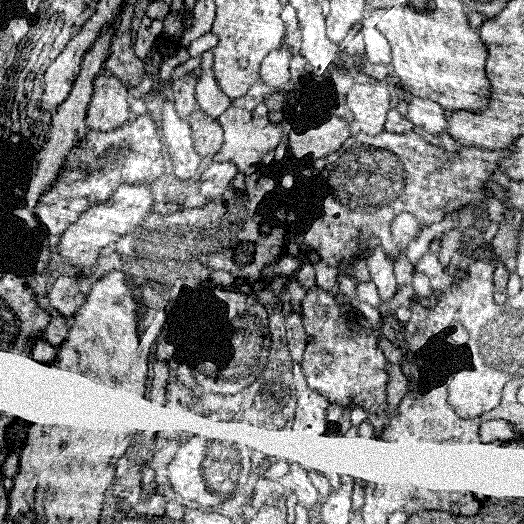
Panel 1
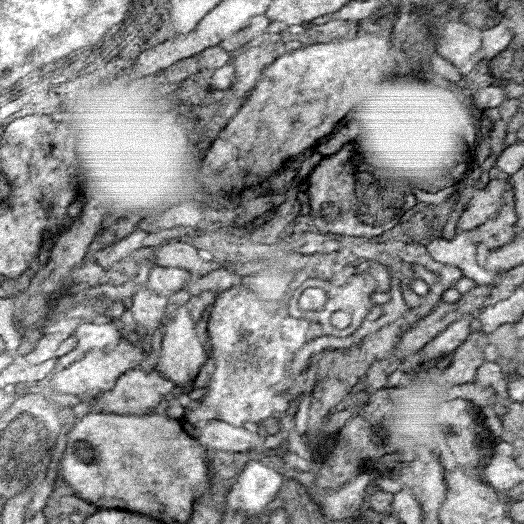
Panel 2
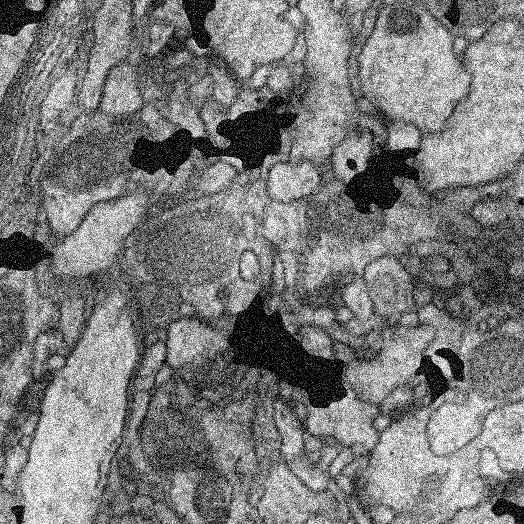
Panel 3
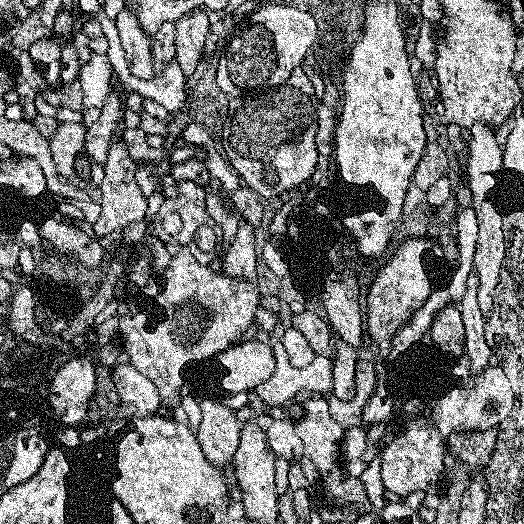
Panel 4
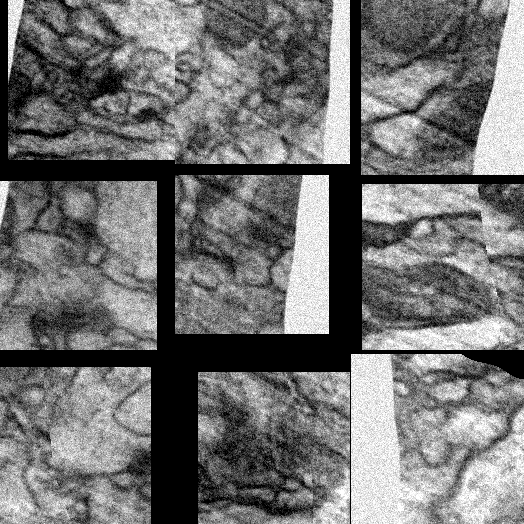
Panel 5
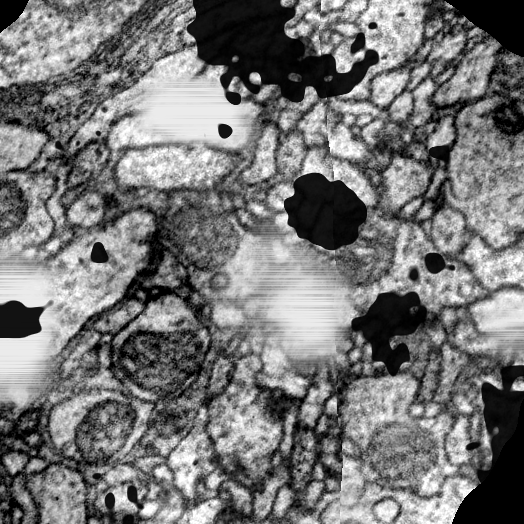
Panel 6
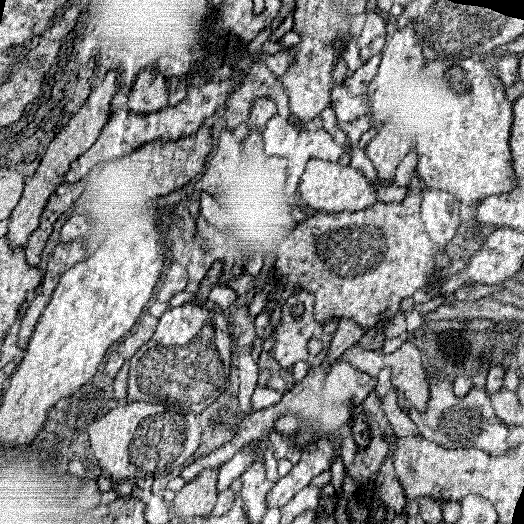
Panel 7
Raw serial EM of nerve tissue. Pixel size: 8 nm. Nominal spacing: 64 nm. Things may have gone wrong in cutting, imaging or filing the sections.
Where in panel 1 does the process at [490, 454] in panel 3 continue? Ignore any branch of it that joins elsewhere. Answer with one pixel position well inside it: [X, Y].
[493, 430]

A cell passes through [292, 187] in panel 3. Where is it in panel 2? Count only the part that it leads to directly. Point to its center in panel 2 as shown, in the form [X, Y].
[182, 356]

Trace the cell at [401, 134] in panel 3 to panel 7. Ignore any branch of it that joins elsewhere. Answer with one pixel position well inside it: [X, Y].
[440, 211]

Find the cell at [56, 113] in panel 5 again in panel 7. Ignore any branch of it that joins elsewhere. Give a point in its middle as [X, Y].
[150, 92]

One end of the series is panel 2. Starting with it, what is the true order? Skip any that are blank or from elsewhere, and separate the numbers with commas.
2, 4, 7, 6, 1, 5, 3

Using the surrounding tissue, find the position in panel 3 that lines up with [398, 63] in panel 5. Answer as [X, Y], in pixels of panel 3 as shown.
[132, 237]

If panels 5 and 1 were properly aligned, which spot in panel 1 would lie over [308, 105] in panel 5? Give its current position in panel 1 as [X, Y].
[463, 216]

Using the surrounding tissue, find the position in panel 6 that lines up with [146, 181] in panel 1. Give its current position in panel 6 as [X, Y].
[221, 154]

